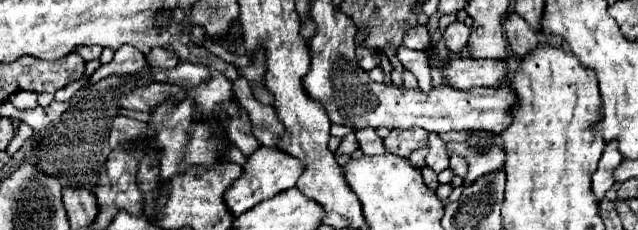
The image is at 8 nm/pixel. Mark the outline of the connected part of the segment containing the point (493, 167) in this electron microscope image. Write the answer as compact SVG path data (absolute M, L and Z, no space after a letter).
M446 142L446 152L462 156L470 164L468 184L472 184L482 174L500 170L506 160L506 152L498 144L490 144L490 146L480 148L480 146L472 146L468 142Z

